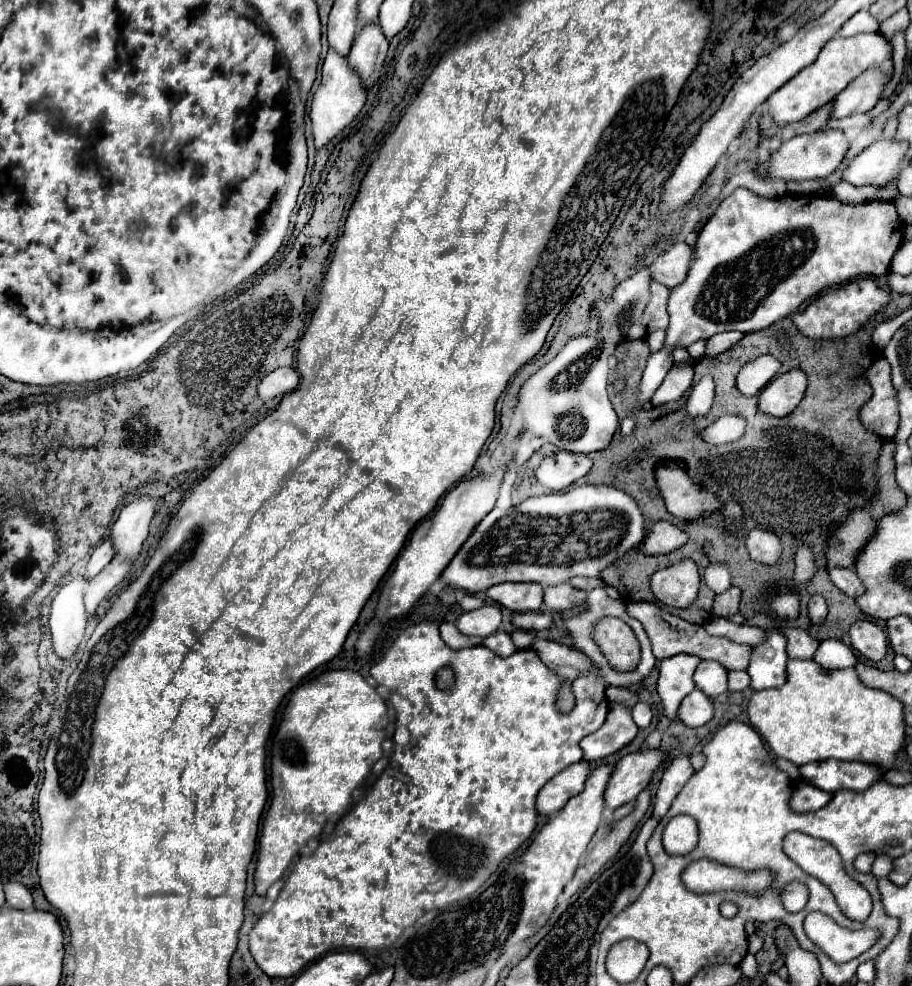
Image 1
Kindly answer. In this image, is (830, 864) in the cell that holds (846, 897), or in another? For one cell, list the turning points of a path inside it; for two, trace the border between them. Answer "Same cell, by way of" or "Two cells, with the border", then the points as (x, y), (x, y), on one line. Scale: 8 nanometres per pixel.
Same cell, by way of (836, 878)

